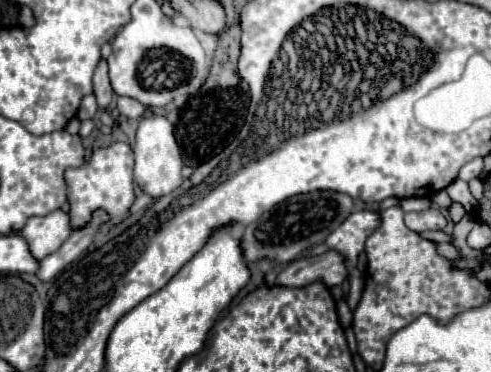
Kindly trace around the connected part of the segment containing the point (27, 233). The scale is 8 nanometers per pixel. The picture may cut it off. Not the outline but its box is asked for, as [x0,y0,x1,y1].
[21,209,71,261]

